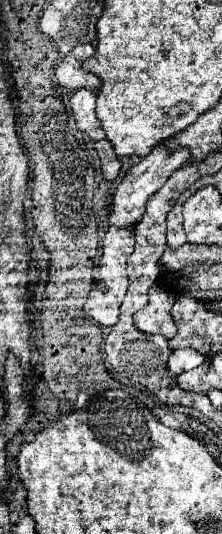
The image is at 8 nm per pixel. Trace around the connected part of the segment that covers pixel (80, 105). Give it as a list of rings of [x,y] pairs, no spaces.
[[[77,90],[71,96],[71,108],[75,118],[97,118],[95,116],[97,94],[93,90]]]

